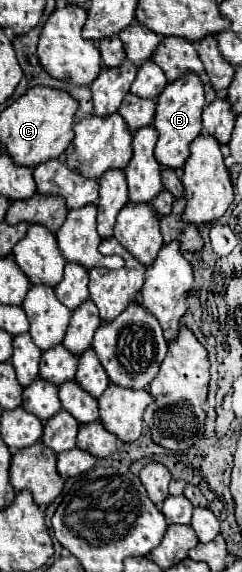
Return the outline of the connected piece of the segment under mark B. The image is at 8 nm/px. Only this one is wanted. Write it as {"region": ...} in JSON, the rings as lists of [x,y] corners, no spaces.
{"region":[[[184,72],[178,80],[170,82],[162,94],[158,96],[158,108],[154,118],[154,128],[158,130],[158,142],[156,142],[156,160],[166,168],[180,168],[188,154],[190,154],[190,142],[202,132],[202,110],[204,110],[204,84],[196,72]]]}

